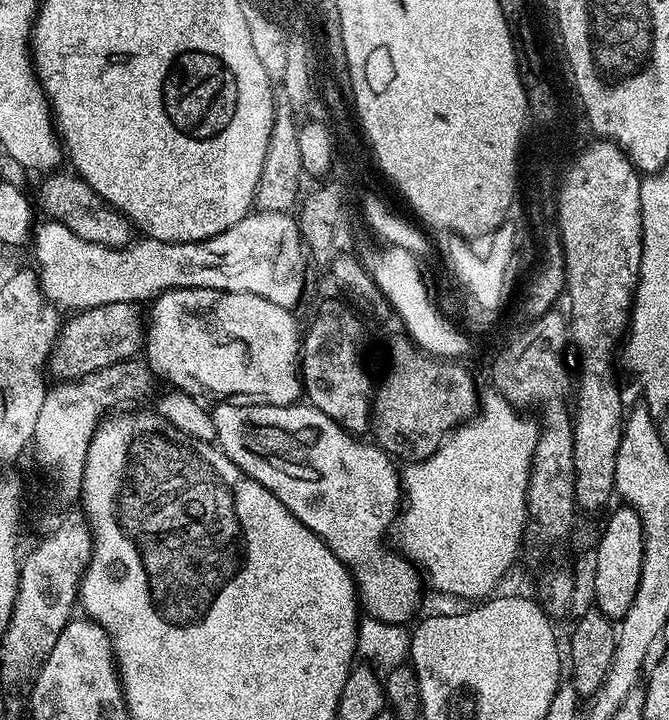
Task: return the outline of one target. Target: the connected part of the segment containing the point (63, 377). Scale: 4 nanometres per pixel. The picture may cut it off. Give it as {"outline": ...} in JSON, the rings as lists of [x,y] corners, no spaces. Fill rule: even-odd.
{"outline":[[[108,303],[106,306],[83,309],[61,327],[48,370],[59,381],[75,381],[120,361],[131,361],[146,340],[146,318],[137,303]]]}

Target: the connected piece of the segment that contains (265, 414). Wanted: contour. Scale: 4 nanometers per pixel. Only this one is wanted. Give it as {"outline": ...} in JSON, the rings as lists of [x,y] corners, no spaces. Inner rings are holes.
{"outline":[[[220,402],[215,405],[216,409],[211,409],[213,426],[216,427],[215,443],[243,470],[250,478],[254,478],[262,486],[266,486],[266,490],[270,490],[270,494],[274,494],[280,502],[292,514],[294,518],[298,518],[298,522],[302,522],[313,532],[318,534],[330,546],[330,550],[344,565],[348,567],[348,571],[352,573],[353,580],[356,581],[356,591],[358,593],[358,604],[361,609],[371,619],[382,621],[384,624],[405,625],[416,612],[422,600],[422,586],[424,582],[417,568],[417,565],[408,560],[407,557],[397,556],[398,558],[388,558],[385,548],[380,545],[388,530],[393,527],[402,506],[403,487],[402,478],[399,469],[395,468],[395,461],[388,455],[379,444],[369,442],[367,444],[364,438],[357,438],[353,433],[348,432],[334,418],[330,418],[326,414],[322,414],[322,410],[312,407],[307,402],[277,402],[275,404],[246,404],[243,402]]]}

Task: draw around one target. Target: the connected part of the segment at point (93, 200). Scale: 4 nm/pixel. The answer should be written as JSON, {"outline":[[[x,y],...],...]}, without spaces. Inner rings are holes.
{"outline":[[[52,172],[40,186],[38,202],[49,219],[65,225],[80,240],[104,248],[125,248],[133,241],[134,226],[128,217],[111,208],[83,179],[73,173]]]}

